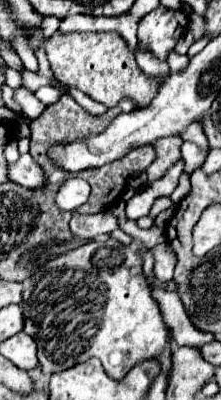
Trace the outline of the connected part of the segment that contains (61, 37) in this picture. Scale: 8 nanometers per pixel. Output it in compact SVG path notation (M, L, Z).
M56 32L52 38L44 42L44 50L48 54L50 70L54 72L54 78L60 80L66 86L82 90L92 100L104 104L106 108L112 108L112 104L118 104L120 98L130 98L138 108L148 106L158 90L158 80L152 76L146 76L136 60L134 52L128 50L126 40L118 32L90 32L88 34L60 34Z

